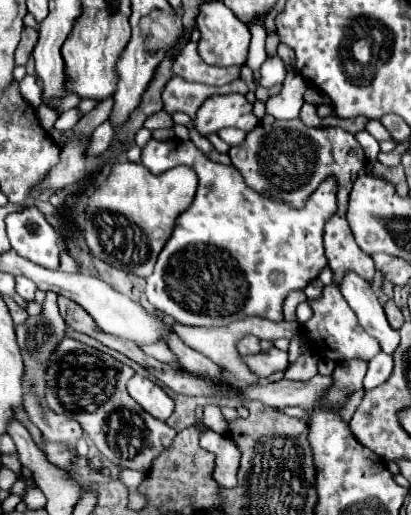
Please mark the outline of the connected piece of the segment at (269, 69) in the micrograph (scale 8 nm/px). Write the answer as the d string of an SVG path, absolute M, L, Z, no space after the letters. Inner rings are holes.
M278 56L268 58L260 68L260 84L264 88L280 86L284 82L284 76L286 76L286 66Z

